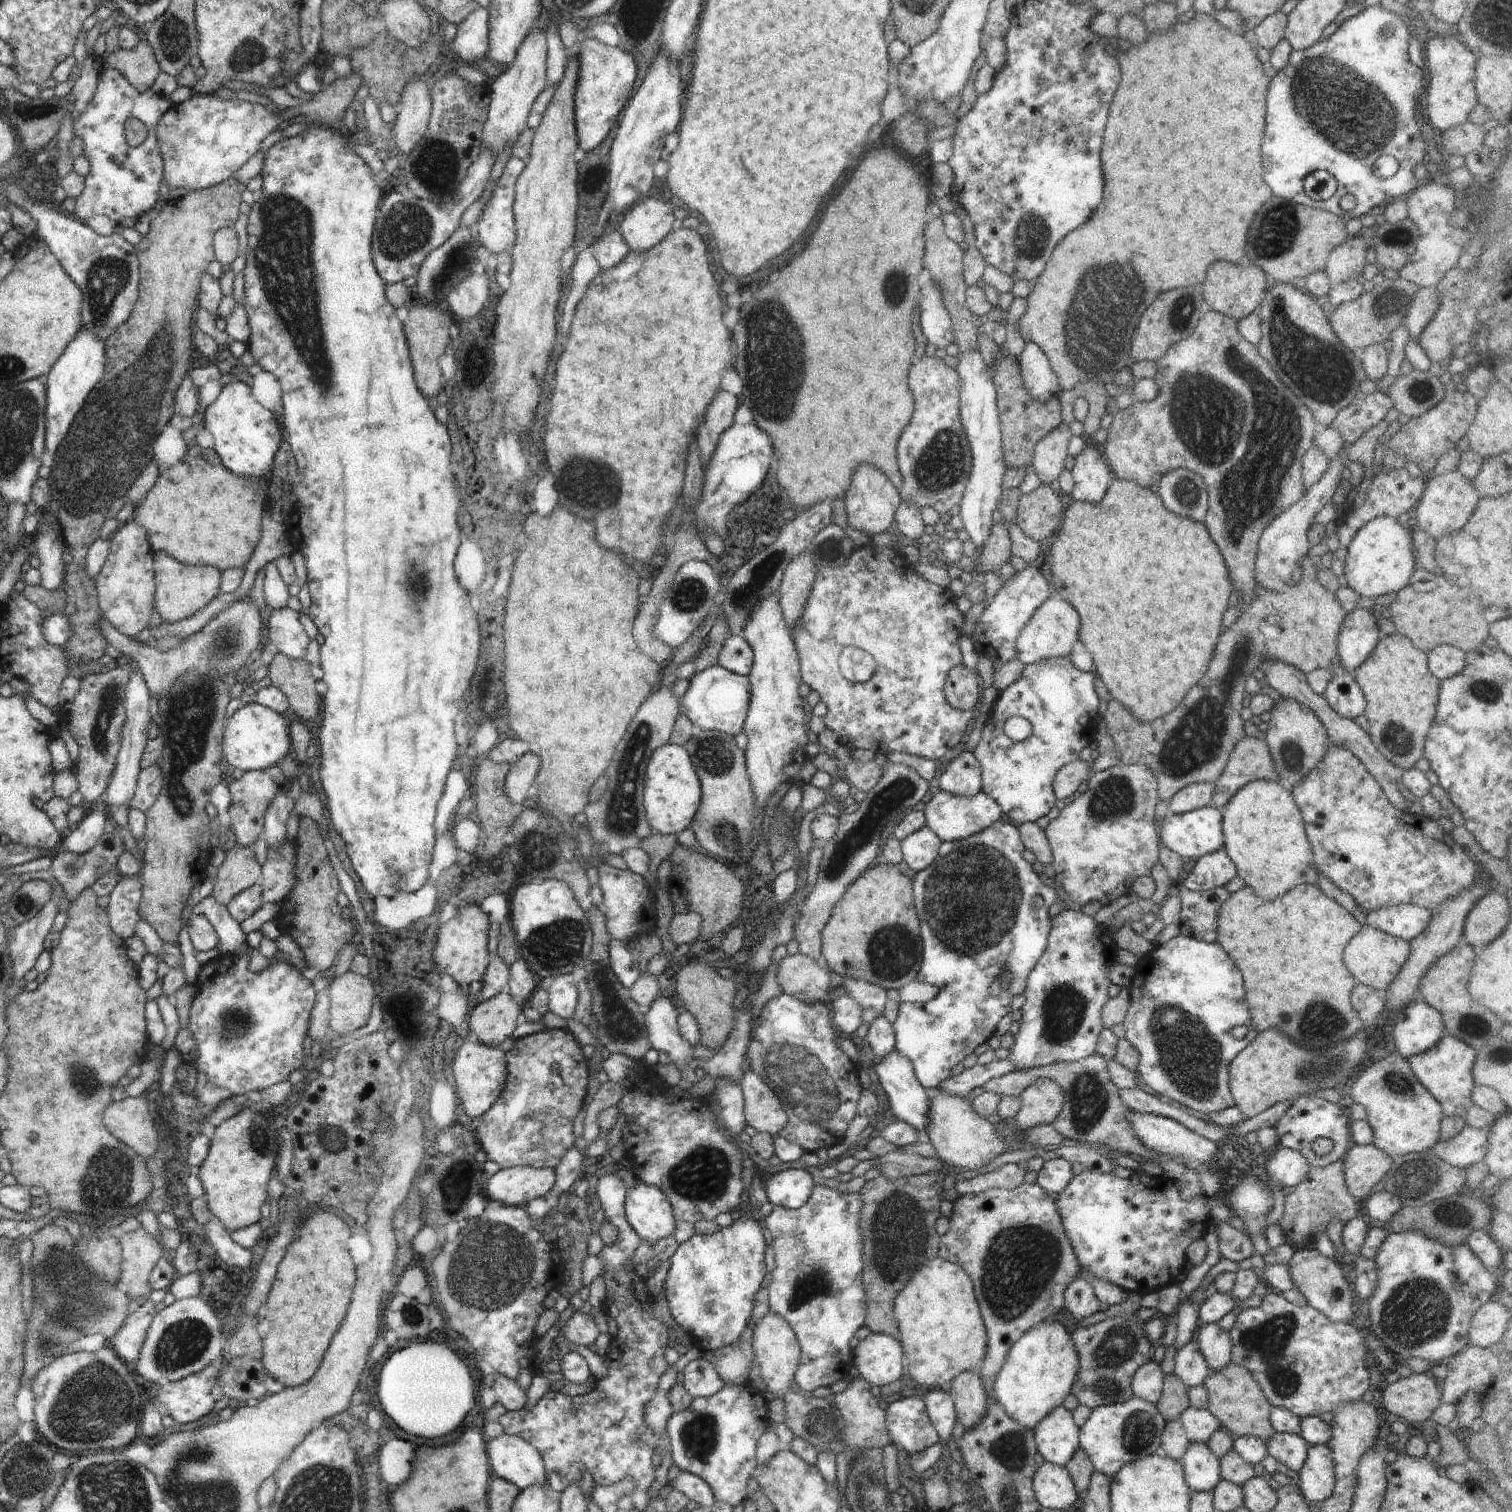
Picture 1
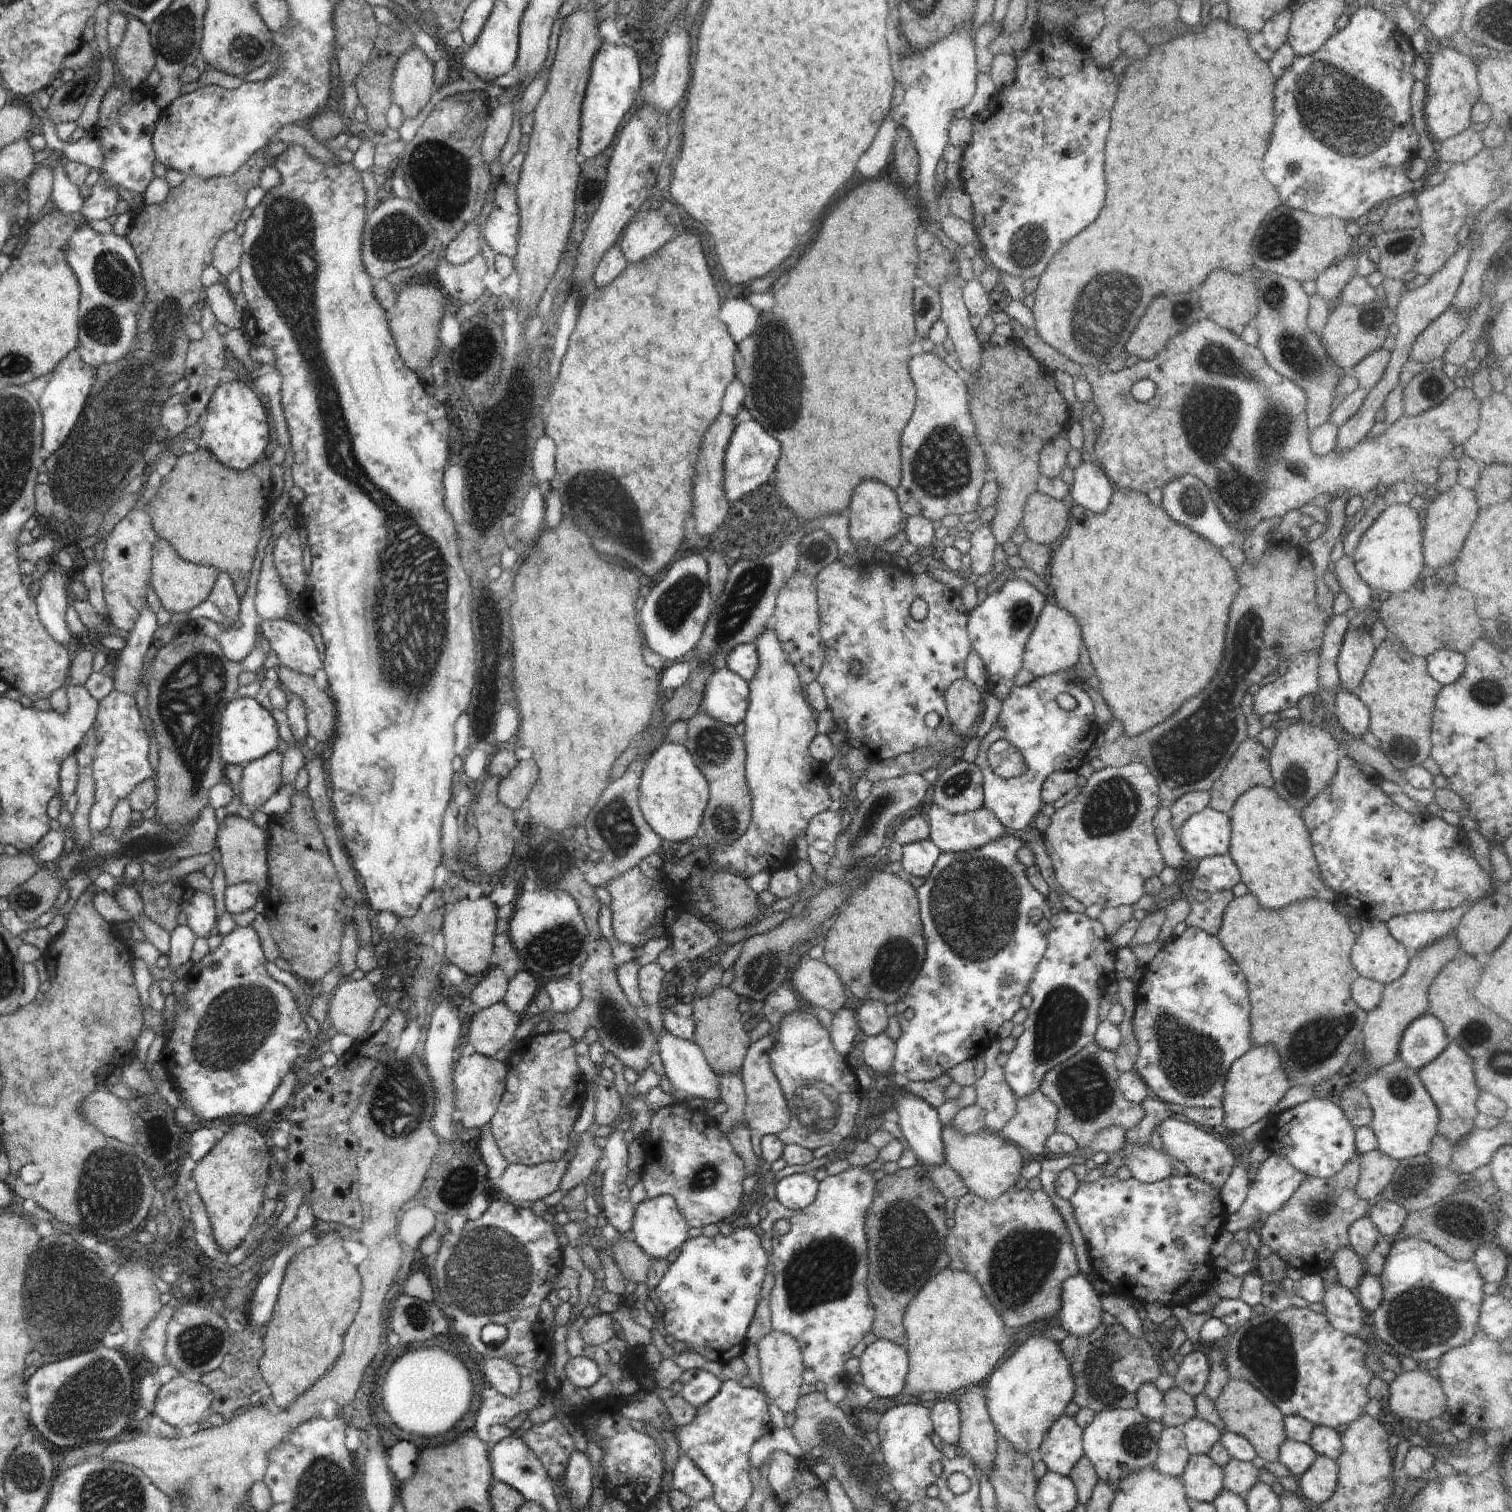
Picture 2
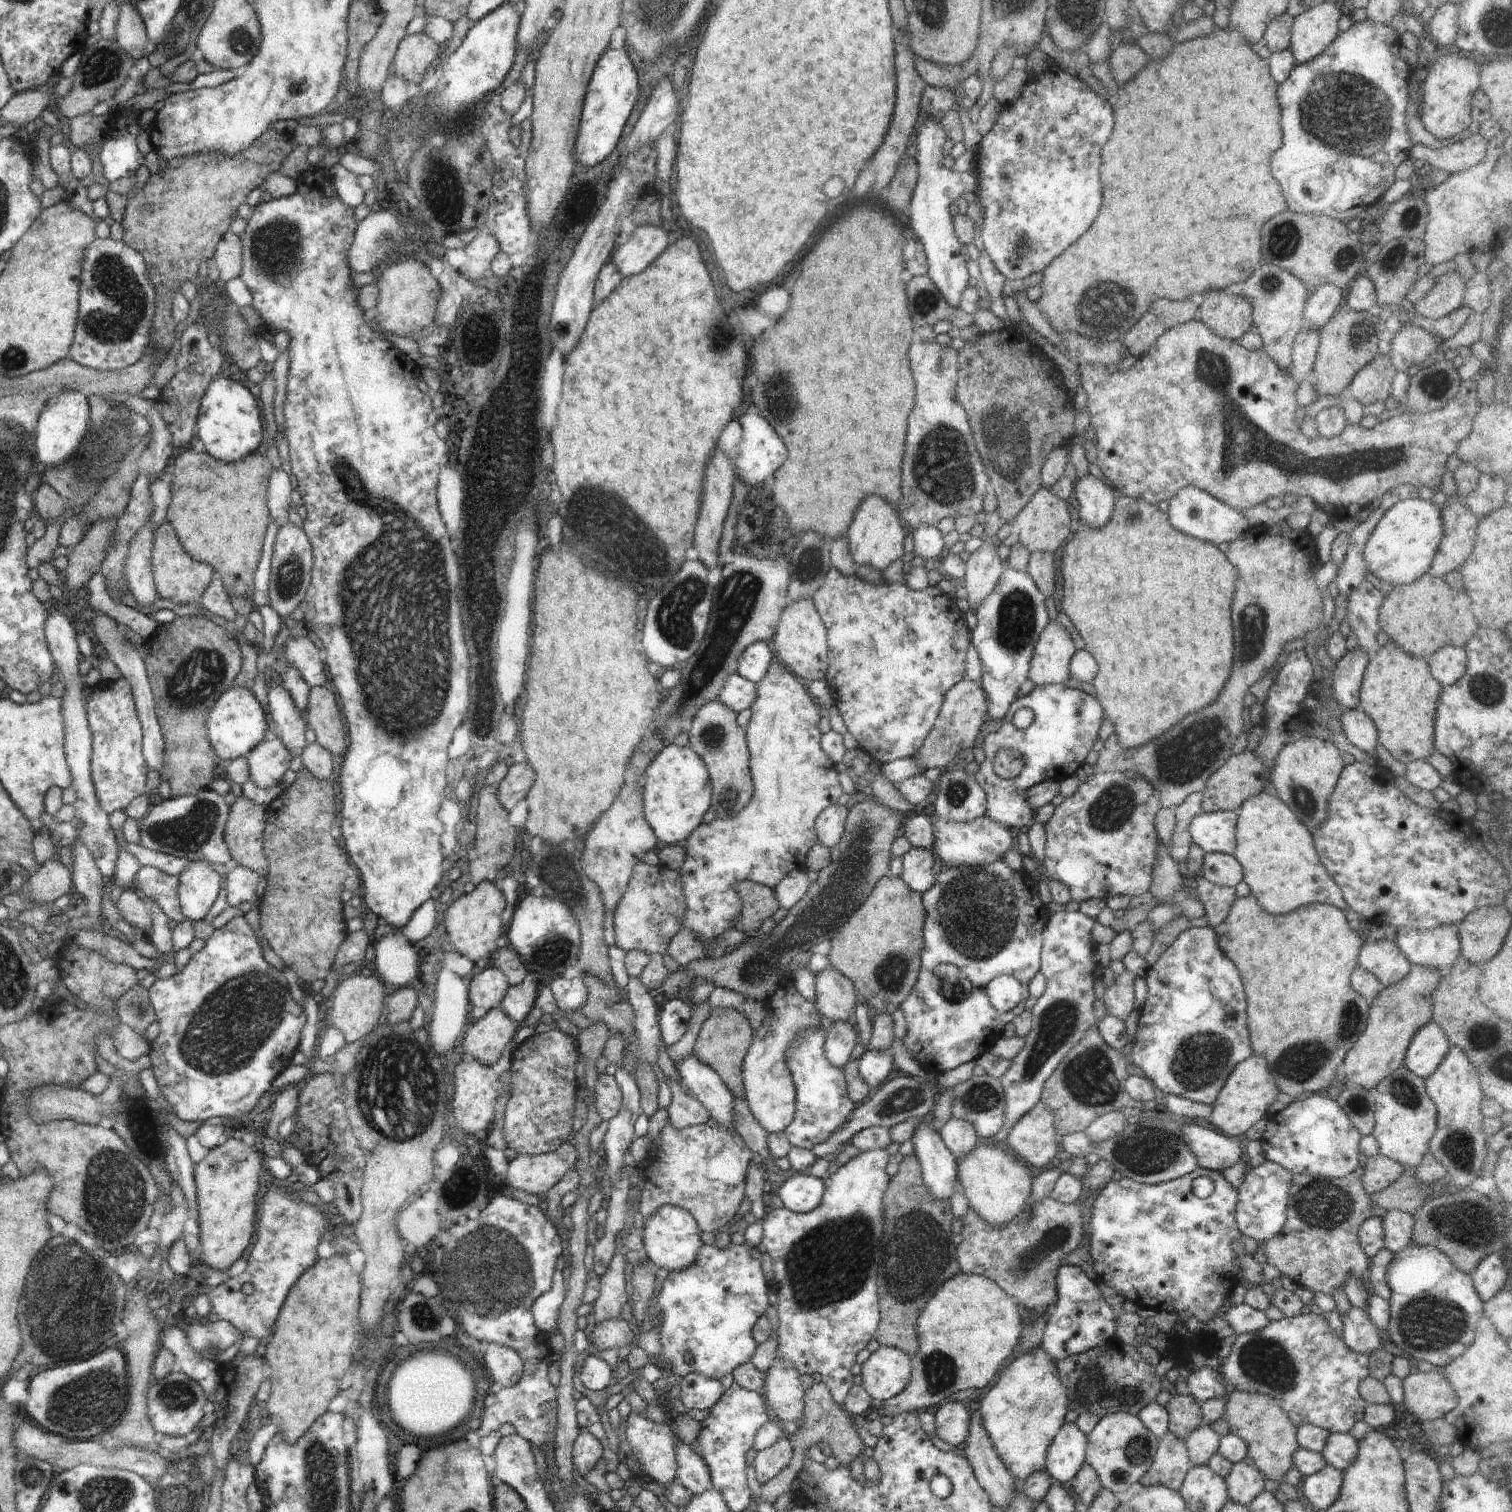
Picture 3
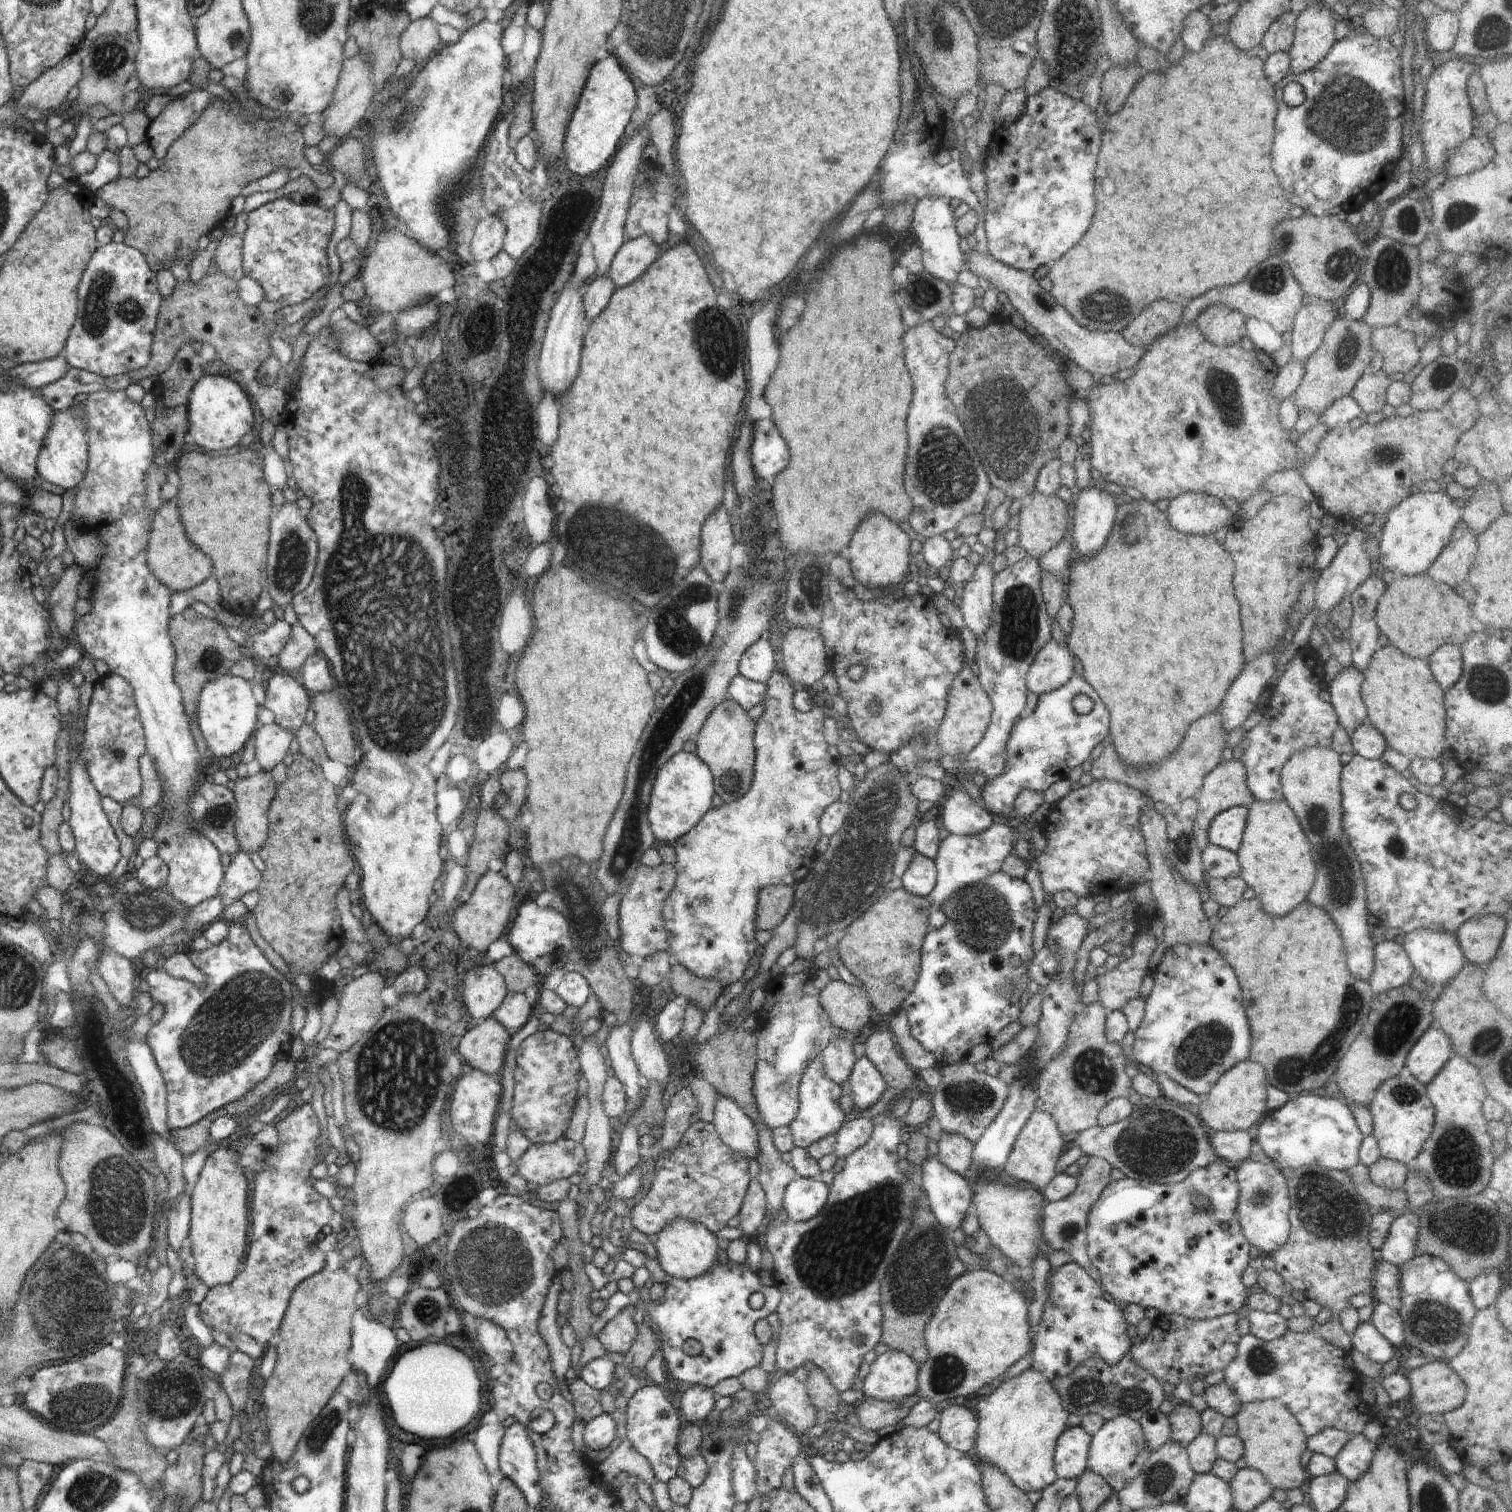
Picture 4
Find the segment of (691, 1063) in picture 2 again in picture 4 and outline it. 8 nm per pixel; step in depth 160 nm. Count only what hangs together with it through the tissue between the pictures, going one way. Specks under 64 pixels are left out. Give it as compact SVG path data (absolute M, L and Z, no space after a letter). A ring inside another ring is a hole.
M717 1093L712 1123L724 1144L747 1156L749 1160L757 1157L758 1137L755 1124L732 1097Z

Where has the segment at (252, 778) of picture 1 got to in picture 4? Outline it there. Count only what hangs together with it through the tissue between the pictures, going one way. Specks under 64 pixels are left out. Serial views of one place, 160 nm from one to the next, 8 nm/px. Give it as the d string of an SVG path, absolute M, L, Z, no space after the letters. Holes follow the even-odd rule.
M276 722L263 724L260 729L256 729L252 734L251 744L261 770L268 773L276 764L280 764L286 758L292 740L294 735Z

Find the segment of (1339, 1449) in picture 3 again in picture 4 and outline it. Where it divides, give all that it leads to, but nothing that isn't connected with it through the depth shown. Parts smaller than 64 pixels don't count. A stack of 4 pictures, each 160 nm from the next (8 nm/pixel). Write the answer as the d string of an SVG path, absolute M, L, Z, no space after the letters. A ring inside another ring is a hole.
M1363 1434L1352 1435L1333 1458L1336 1471L1349 1481L1355 1481L1369 1469L1375 1448Z

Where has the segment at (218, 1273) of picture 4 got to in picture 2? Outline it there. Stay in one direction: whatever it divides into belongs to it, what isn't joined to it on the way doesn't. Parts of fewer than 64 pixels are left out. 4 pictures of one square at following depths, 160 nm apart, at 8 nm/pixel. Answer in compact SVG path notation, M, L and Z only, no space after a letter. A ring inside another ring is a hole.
M236 1124L193 1168L191 1186L200 1194L212 1224L212 1236L218 1248L229 1254L249 1237L263 1208L264 1193L270 1184L272 1169L270 1141L248 1124Z

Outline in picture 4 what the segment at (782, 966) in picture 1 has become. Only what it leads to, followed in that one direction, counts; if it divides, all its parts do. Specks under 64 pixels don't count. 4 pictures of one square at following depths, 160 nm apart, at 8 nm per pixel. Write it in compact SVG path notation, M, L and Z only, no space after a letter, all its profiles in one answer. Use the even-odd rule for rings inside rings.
M842 979L830 981L820 991L820 1004L830 1017L832 1024L841 1032L856 1032L862 1031L862 1027L868 1024L871 1003L865 991L858 988L856 985L850 985L842 981Z

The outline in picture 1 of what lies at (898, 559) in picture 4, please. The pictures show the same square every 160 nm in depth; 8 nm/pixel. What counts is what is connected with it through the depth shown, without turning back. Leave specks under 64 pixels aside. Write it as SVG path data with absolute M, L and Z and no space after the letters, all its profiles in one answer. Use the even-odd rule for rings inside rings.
M860 464L854 470L852 484L842 499L845 504L848 524L856 531L866 535L870 534L872 537L885 533L894 524L896 510L902 502L899 490L894 487L892 482L880 470L876 470L874 466L868 466L868 464Z

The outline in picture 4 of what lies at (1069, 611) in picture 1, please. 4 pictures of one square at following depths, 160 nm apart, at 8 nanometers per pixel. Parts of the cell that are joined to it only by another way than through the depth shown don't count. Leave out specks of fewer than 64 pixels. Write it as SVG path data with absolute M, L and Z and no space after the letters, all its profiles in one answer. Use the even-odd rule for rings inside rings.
M1053 638L1045 642L1027 672L1026 684L1028 690L1040 696L1064 686L1075 675L1074 657L1064 642L1059 643Z

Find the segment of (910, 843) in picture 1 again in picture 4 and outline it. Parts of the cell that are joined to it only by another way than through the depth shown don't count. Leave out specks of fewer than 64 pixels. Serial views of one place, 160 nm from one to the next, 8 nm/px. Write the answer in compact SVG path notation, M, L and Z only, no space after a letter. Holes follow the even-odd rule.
M916 851L901 878L910 894L929 898L937 883L935 862Z

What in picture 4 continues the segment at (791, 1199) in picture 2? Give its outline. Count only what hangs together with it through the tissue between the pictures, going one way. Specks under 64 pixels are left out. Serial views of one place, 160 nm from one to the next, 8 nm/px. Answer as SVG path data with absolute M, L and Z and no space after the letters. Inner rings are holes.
M798 1176L788 1183L783 1194L783 1208L796 1222L814 1218L828 1204L829 1186L818 1178Z

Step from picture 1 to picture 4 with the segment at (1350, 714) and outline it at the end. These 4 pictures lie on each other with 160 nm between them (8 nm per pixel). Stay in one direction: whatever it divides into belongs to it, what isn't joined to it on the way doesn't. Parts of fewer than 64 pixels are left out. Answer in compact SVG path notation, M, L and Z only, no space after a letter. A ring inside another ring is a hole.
M1369 722L1357 726L1353 732L1347 732L1352 739L1353 752L1365 759L1380 759L1388 749L1387 742L1382 733Z

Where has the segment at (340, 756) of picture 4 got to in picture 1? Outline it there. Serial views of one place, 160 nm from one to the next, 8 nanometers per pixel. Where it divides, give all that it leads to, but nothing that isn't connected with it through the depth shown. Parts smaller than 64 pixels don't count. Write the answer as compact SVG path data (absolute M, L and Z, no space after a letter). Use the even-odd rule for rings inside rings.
M280 652L274 654L268 666L268 678L288 700L289 707L302 721L312 721L318 716L320 700L316 692L317 681L311 674L311 665L305 660L290 660Z

